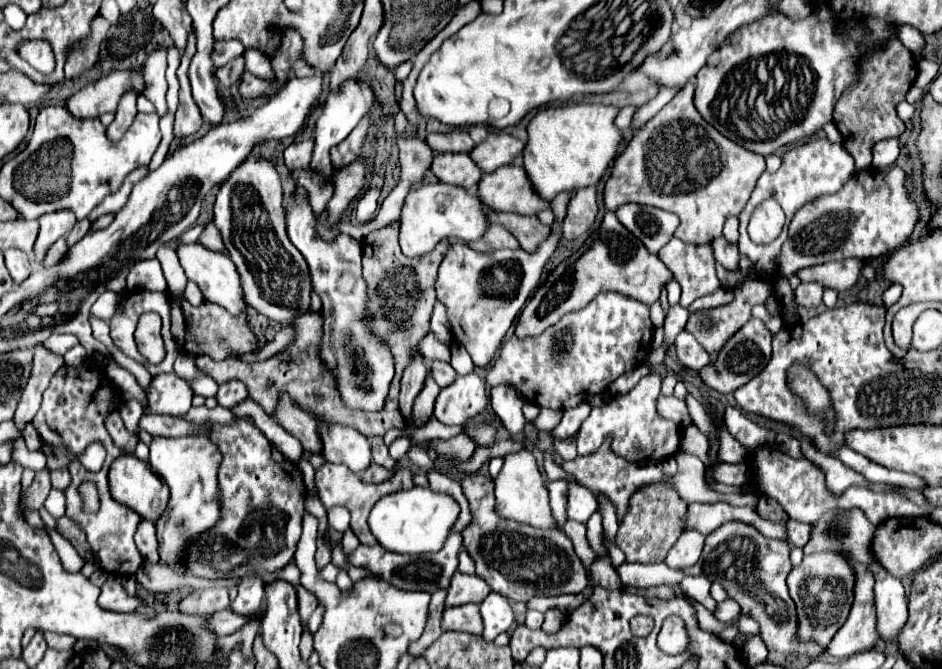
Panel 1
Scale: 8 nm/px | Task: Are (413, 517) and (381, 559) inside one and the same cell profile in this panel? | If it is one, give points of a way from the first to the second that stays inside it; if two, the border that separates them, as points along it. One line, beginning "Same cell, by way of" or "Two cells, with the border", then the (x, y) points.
Two cells, with the border (377, 543), (380, 543), (380, 546), (383, 546), (386, 550), (398, 554), (420, 555), (434, 553), (442, 550), (451, 531), (453, 531)

